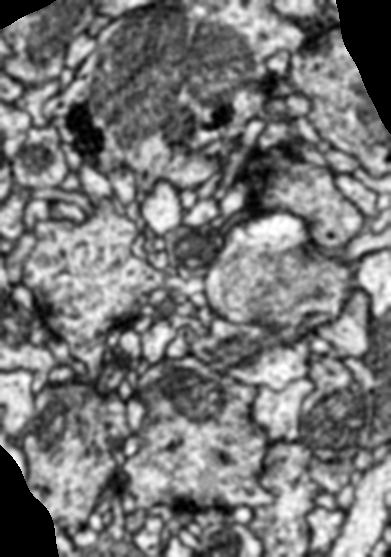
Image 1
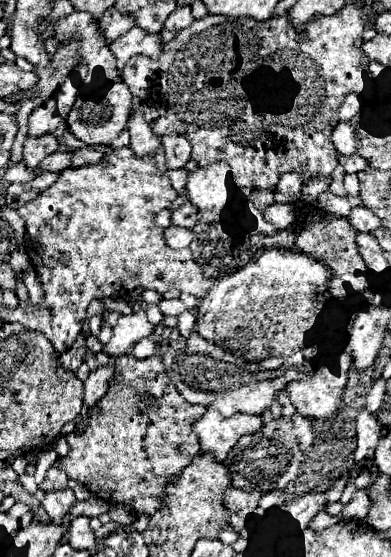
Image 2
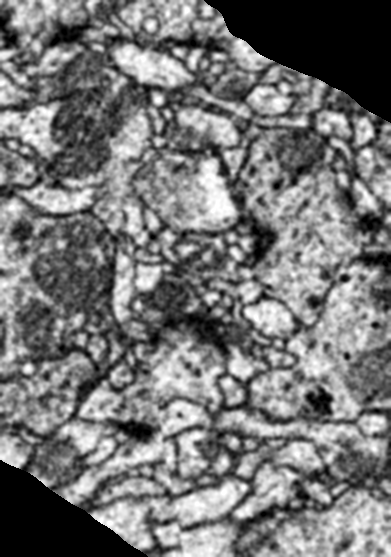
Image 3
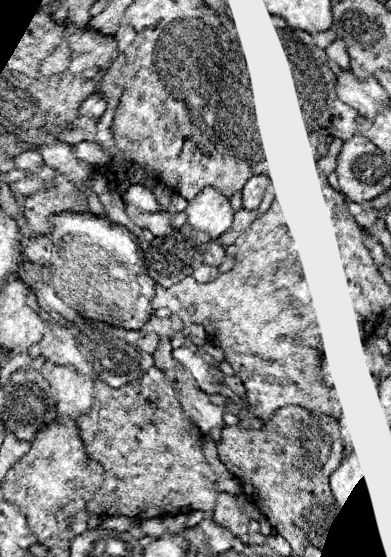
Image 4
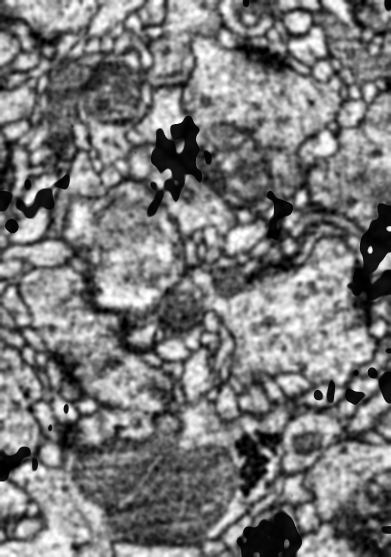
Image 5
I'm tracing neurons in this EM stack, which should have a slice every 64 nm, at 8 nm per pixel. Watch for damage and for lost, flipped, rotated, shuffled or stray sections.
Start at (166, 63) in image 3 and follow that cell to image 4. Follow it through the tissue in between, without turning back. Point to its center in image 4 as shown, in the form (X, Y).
(4, 230)

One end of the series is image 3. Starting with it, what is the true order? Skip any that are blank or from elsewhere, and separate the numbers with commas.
3, 5, 1, 2, 4

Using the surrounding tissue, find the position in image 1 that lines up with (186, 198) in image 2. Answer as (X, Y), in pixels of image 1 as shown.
(147, 229)

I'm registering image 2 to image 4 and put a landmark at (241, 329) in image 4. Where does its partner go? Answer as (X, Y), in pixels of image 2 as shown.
(102, 270)

